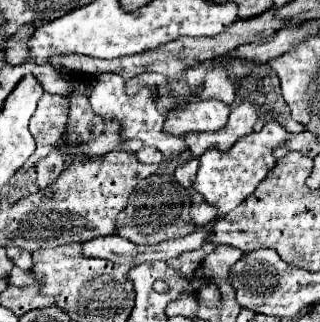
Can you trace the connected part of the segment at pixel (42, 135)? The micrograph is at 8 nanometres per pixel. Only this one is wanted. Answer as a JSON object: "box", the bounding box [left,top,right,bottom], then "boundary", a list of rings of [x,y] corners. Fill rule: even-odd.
{"box":[21,93,69,173],"boundary":[[[43,93],[37,105],[37,111],[29,123],[37,149],[29,157],[29,161],[21,167],[23,173],[31,171],[43,157],[47,157],[47,153],[55,145],[59,145],[59,141],[65,135],[67,119],[69,119],[69,95]]]}

